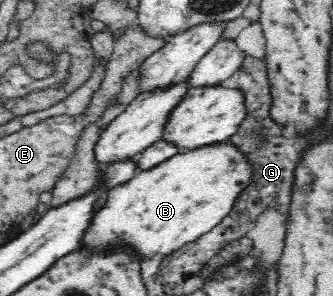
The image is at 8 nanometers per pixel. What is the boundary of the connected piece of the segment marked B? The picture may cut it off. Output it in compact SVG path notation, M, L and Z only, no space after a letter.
M218 143L219 146L215 148L210 148L211 145L204 145L200 149L192 149L192 151L181 151L170 157L168 161L156 165L148 171L140 171L134 177L131 177L130 180L124 182L123 184L115 185L114 188L110 188L107 192L108 197L106 203L102 206L96 213L93 213L92 219L88 227L84 230L83 236L79 241L79 249L87 249L87 251L96 251L96 253L114 253L114 251L128 251L130 255L136 255L140 257L139 261L146 261L146 259L154 259L156 255L158 257L168 257L168 255L182 249L184 245L192 241L196 241L196 238L203 236L204 233L208 233L215 225L218 225L220 221L223 220L224 215L230 212L232 205L235 203L236 197L239 196L239 193L249 184L249 177L251 176L251 169L248 165L248 162L245 160L245 157L242 157L242 154L234 145L229 143Z

